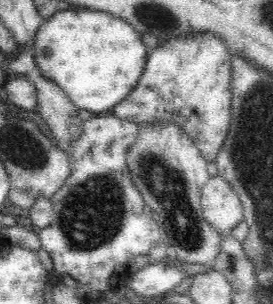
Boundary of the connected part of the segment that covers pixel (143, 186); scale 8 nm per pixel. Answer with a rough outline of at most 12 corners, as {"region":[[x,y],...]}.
{"region":[[174,122],[139,123],[126,163],[182,262],[214,262],[209,161]]}

